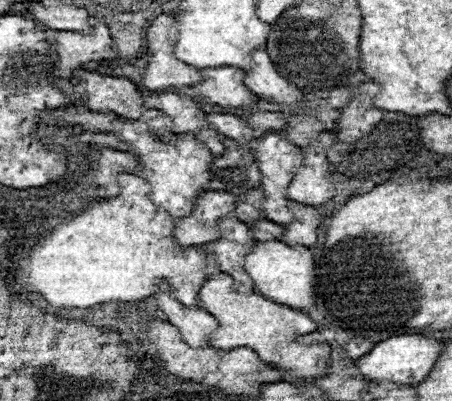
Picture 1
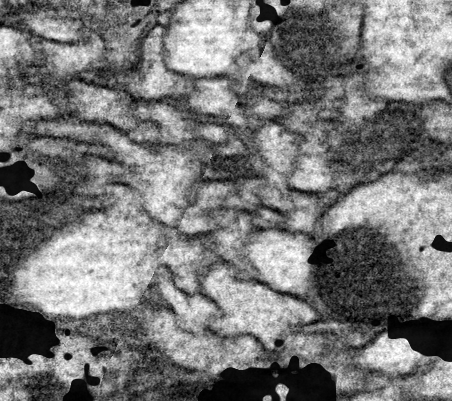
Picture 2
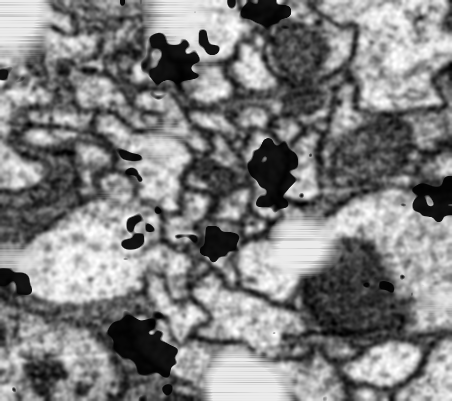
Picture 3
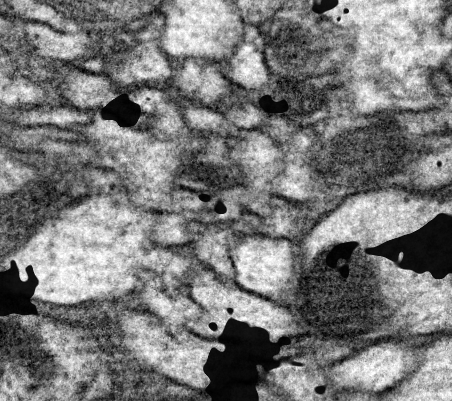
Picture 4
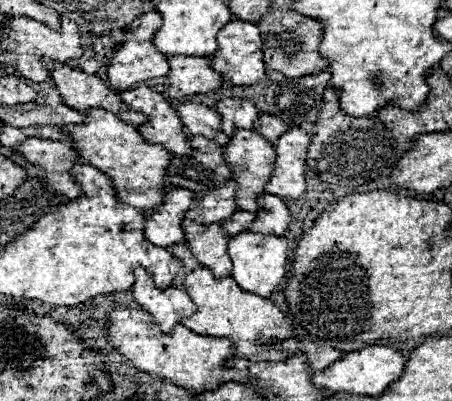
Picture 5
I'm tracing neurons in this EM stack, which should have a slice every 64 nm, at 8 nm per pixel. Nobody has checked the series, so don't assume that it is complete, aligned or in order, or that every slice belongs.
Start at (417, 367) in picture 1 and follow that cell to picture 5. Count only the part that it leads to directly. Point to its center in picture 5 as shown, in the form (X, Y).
(368, 373)

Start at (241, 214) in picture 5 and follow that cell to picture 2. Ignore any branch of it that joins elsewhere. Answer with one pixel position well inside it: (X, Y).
(265, 218)

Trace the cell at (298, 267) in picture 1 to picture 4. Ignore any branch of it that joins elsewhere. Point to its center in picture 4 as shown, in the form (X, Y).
(266, 268)

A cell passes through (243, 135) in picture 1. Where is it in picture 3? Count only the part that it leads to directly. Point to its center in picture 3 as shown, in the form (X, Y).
(212, 122)

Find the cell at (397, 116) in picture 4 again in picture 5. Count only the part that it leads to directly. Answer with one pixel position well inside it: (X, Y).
(438, 114)

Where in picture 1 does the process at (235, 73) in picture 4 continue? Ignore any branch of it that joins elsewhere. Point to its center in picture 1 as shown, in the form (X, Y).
(263, 79)

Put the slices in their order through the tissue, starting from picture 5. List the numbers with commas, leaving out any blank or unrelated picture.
5, 4, 3, 2, 1

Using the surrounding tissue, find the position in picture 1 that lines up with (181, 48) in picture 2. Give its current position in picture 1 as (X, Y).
(185, 37)

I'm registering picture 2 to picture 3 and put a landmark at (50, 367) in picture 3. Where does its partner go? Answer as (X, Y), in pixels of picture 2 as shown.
(46, 378)

